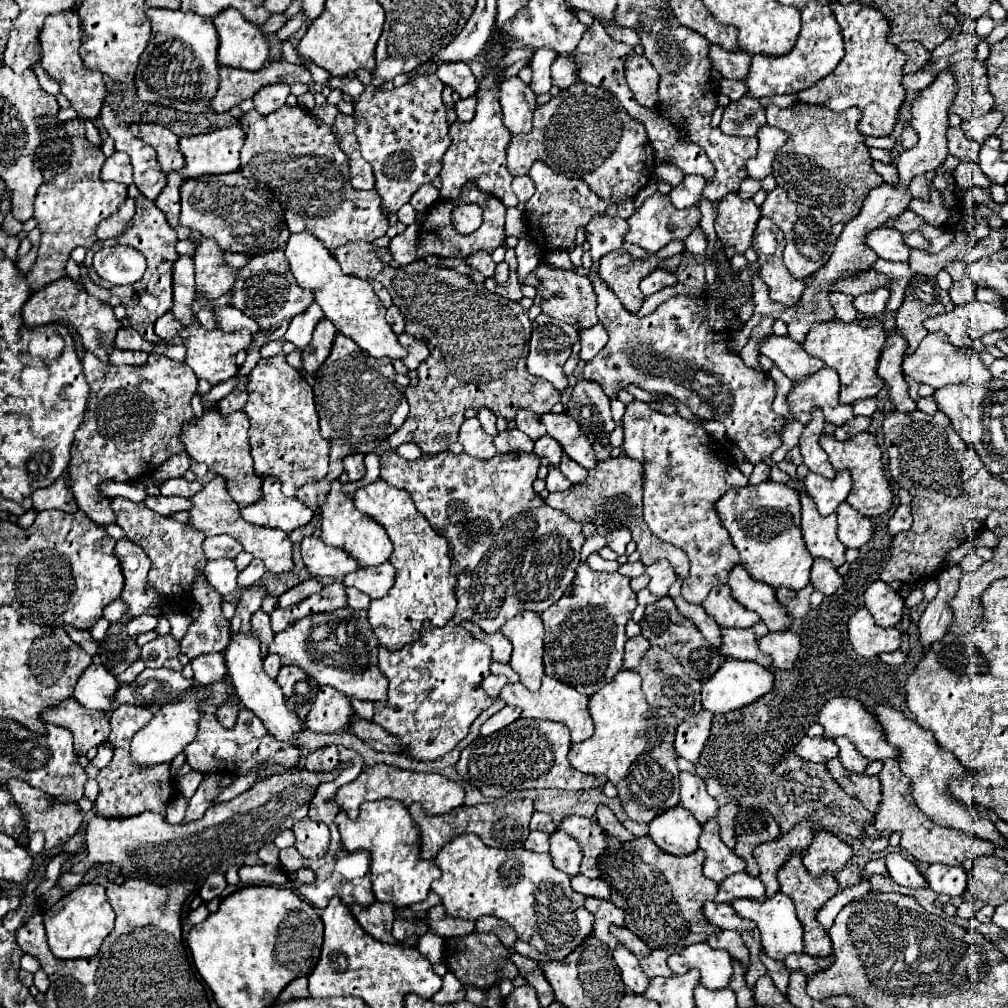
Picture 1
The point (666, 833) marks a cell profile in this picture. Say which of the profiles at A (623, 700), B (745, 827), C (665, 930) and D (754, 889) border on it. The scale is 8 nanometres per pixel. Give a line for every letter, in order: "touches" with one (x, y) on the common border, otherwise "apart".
A: touches (663, 813)
B: apart
C: touches (669, 853)
D: apart

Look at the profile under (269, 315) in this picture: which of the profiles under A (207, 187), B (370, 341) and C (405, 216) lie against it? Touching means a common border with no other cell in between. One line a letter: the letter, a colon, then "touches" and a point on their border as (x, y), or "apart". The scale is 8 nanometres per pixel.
A: touches (266, 252)
B: touches (295, 277)
C: apart

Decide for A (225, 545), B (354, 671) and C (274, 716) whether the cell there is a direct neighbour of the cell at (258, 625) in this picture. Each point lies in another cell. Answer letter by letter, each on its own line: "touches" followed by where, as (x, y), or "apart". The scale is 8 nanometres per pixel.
A: apart
B: touches (269, 644)
C: touches (259, 643)

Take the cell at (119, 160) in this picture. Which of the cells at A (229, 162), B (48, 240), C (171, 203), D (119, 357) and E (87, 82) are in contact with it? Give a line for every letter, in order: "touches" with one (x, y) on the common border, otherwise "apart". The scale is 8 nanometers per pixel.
A: apart
B: touches (109, 180)
C: apart
D: apart
E: apart

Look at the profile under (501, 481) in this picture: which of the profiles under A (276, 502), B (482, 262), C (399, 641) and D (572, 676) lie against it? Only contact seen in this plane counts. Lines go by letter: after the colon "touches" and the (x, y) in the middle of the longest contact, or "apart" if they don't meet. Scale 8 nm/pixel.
A: apart
B: apart
C: touches (423, 516)
D: touches (553, 603)

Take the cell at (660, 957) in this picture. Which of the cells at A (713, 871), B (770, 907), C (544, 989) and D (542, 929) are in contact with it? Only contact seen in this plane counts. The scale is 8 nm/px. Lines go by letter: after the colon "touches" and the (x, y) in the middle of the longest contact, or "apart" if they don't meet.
A: apart
B: apart
C: apart
D: apart

